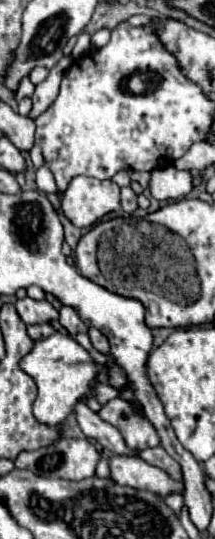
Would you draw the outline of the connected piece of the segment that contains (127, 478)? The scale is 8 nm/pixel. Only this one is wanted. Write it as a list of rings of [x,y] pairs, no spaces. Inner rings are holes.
[[[113,456],[111,458],[111,478],[121,486],[131,486],[137,490],[149,490],[161,498],[177,492],[185,492],[183,480],[173,480],[161,468],[143,462],[139,456]]]

